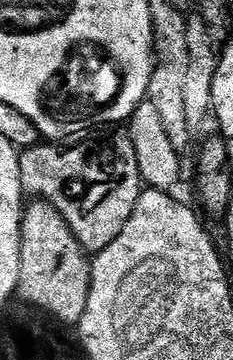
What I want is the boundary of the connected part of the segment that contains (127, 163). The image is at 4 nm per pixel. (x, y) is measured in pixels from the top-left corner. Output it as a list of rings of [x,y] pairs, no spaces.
[[[127,135],[94,150],[89,157],[84,149],[63,153],[60,148],[56,143],[41,143],[21,152],[22,187],[25,194],[35,195],[59,211],[85,253],[98,254],[122,235],[122,227],[134,215],[134,203],[142,192],[138,155]]]

